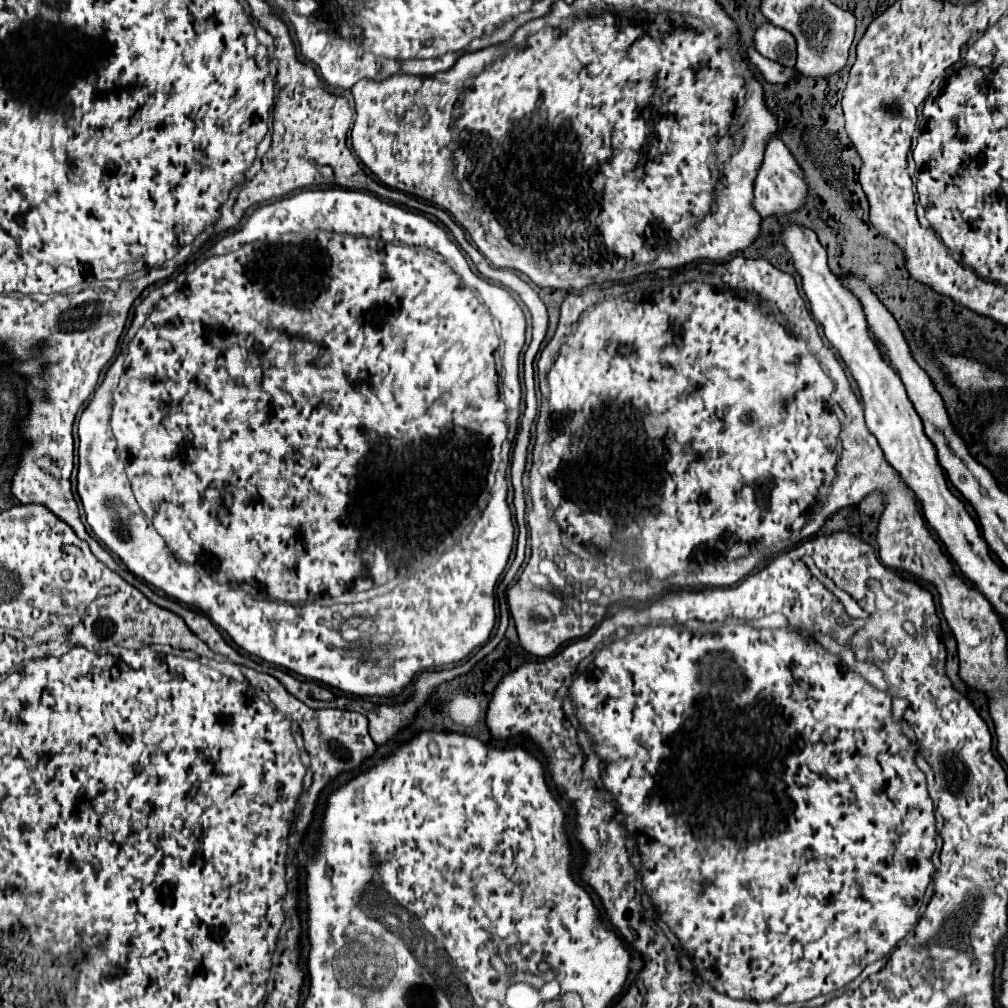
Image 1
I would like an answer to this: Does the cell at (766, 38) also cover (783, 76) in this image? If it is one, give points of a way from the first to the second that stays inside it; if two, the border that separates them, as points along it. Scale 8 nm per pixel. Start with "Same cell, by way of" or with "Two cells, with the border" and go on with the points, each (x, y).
Two cells, with the border (753, 44), (757, 52), (766, 56), (769, 60), (774, 60), (781, 64), (781, 66), (794, 69)

